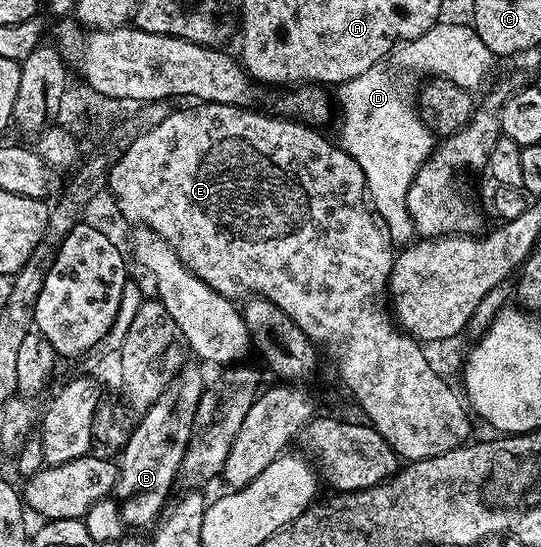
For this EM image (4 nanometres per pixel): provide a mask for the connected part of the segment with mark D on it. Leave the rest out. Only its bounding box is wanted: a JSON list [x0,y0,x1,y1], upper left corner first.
[337,19,493,243]

